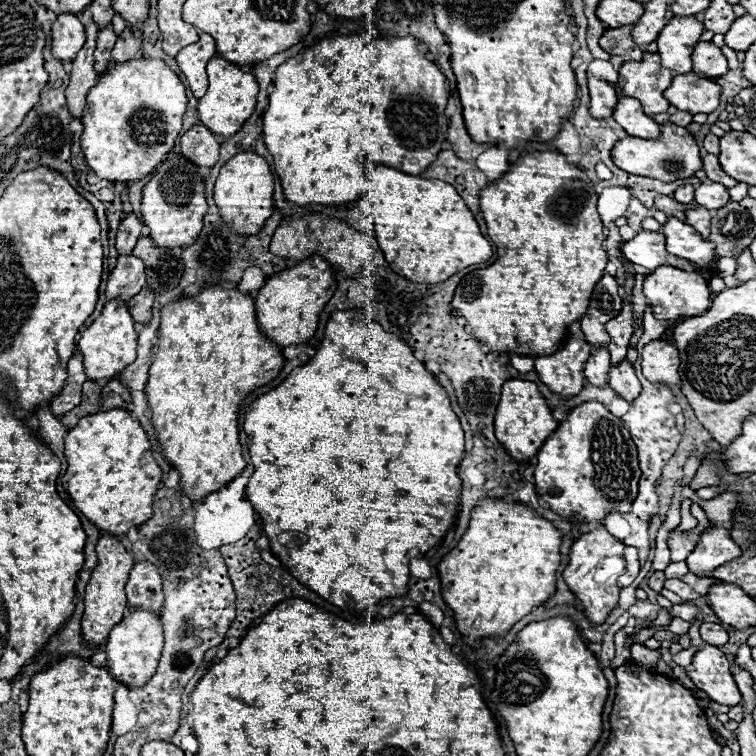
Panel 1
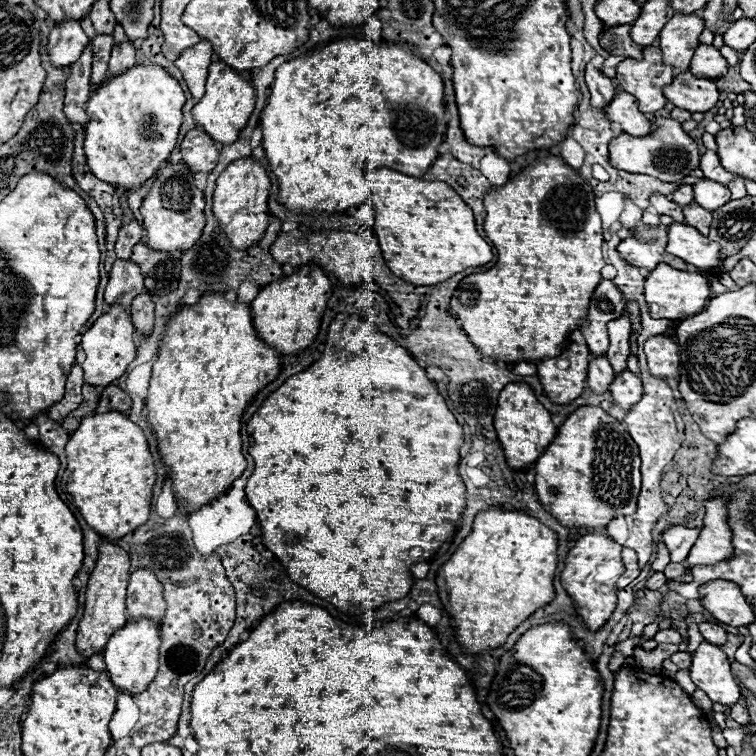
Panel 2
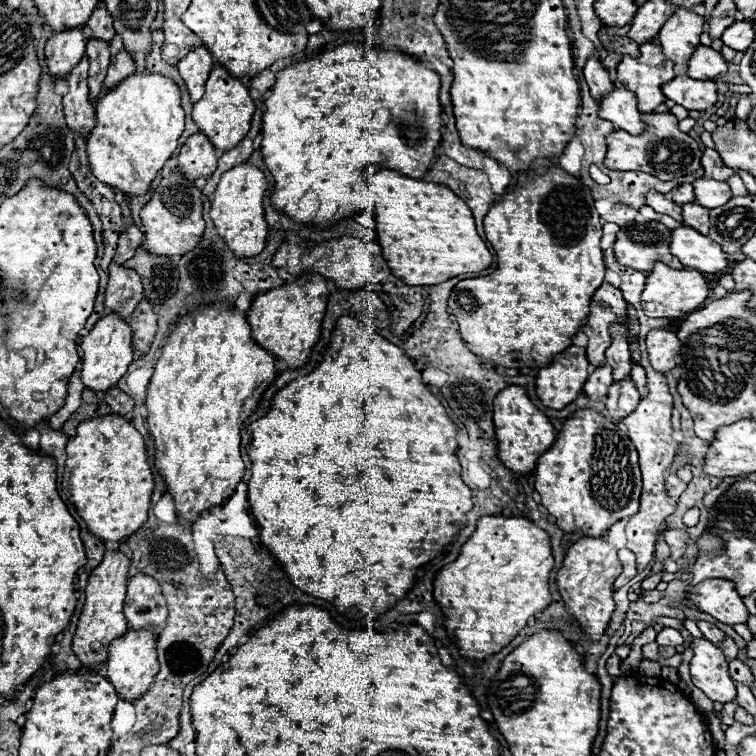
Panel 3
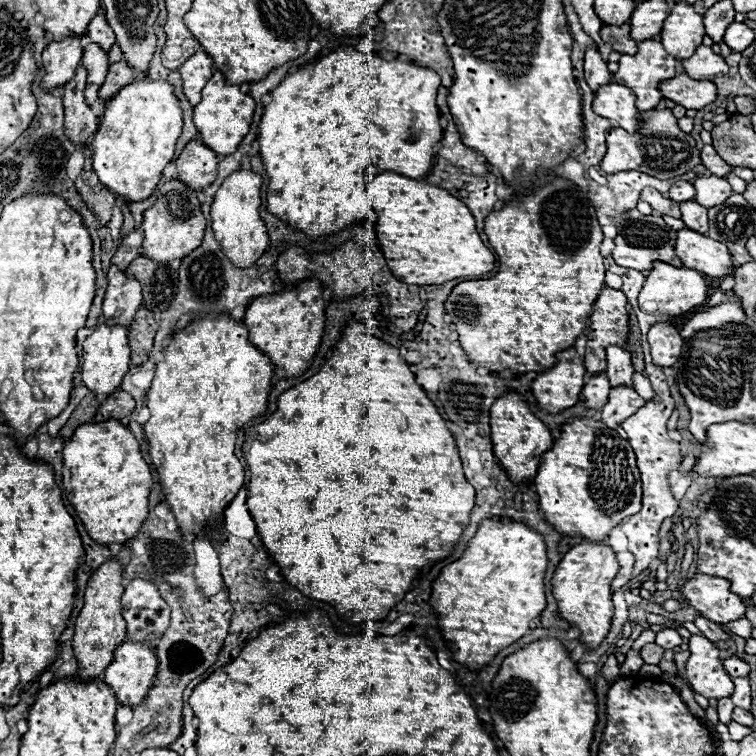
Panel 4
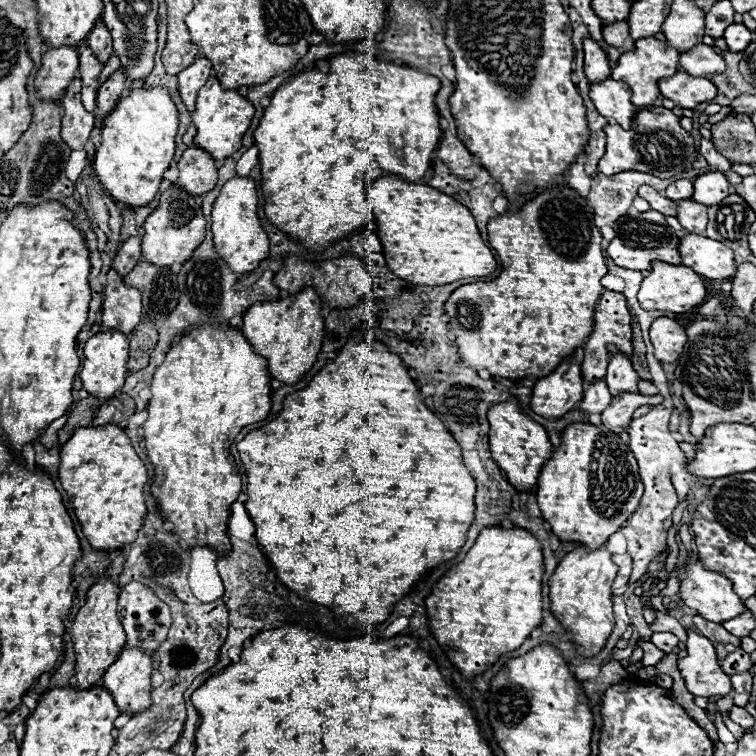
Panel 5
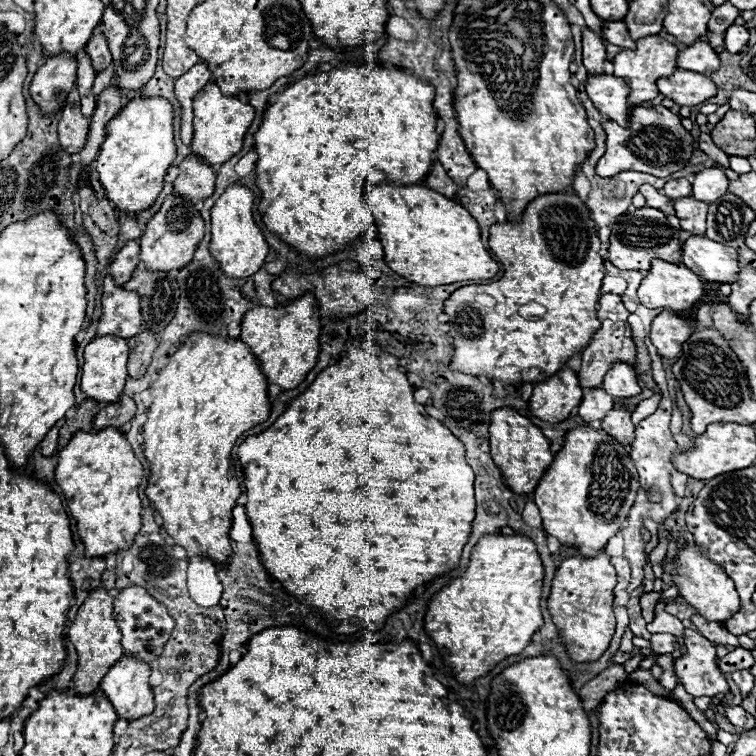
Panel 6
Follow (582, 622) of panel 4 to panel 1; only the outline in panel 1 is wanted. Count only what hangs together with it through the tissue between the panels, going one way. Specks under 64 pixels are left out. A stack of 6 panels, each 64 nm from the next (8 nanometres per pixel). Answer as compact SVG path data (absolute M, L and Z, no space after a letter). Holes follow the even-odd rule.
M596 528L588 534L582 534L570 550L570 562L564 570L564 582L568 584L568 588L572 590L572 594L578 598L586 618L598 626L604 624L608 614L612 612L612 608L616 608L618 604L618 594L620 588L616 584L618 576L624 574L624 544L616 538L612 538L606 528Z

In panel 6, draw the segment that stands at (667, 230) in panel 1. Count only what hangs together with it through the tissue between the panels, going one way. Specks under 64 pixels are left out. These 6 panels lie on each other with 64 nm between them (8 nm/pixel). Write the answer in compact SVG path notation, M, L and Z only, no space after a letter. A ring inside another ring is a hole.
M690 236L684 242L682 262L708 282L732 284L740 272L736 250L704 236Z

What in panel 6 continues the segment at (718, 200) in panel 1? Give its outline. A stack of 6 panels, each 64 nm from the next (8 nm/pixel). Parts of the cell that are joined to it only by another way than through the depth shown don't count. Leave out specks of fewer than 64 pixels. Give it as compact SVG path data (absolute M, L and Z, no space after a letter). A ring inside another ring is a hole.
M712 166L712 168L704 168L694 174L692 196L696 200L710 204L710 202L716 202L718 198L722 198L722 194L726 194L726 192L728 192L728 178L722 172L722 168Z

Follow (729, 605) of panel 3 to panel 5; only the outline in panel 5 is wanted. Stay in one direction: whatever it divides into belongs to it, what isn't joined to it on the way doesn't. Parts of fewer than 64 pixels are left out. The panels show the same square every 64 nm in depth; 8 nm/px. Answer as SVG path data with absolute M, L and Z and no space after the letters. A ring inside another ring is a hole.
M686 558L682 562L682 566L686 566L686 578L680 580L680 598L684 600L686 606L694 608L702 618L710 620L710 622L726 622L738 614L742 614L746 610L746 606L742 604L742 600L738 598L738 594L734 592L732 588L732 582L728 578L724 578L722 574L718 572L712 572L708 568L702 566L700 560L692 560L692 558Z

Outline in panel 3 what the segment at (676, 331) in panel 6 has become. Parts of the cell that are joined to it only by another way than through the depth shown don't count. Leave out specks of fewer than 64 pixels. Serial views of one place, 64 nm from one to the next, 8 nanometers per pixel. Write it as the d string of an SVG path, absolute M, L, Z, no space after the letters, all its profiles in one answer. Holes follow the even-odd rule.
M650 330L646 338L646 348L650 354L650 364L658 372L668 372L676 366L676 356L680 354L680 340L672 330Z

